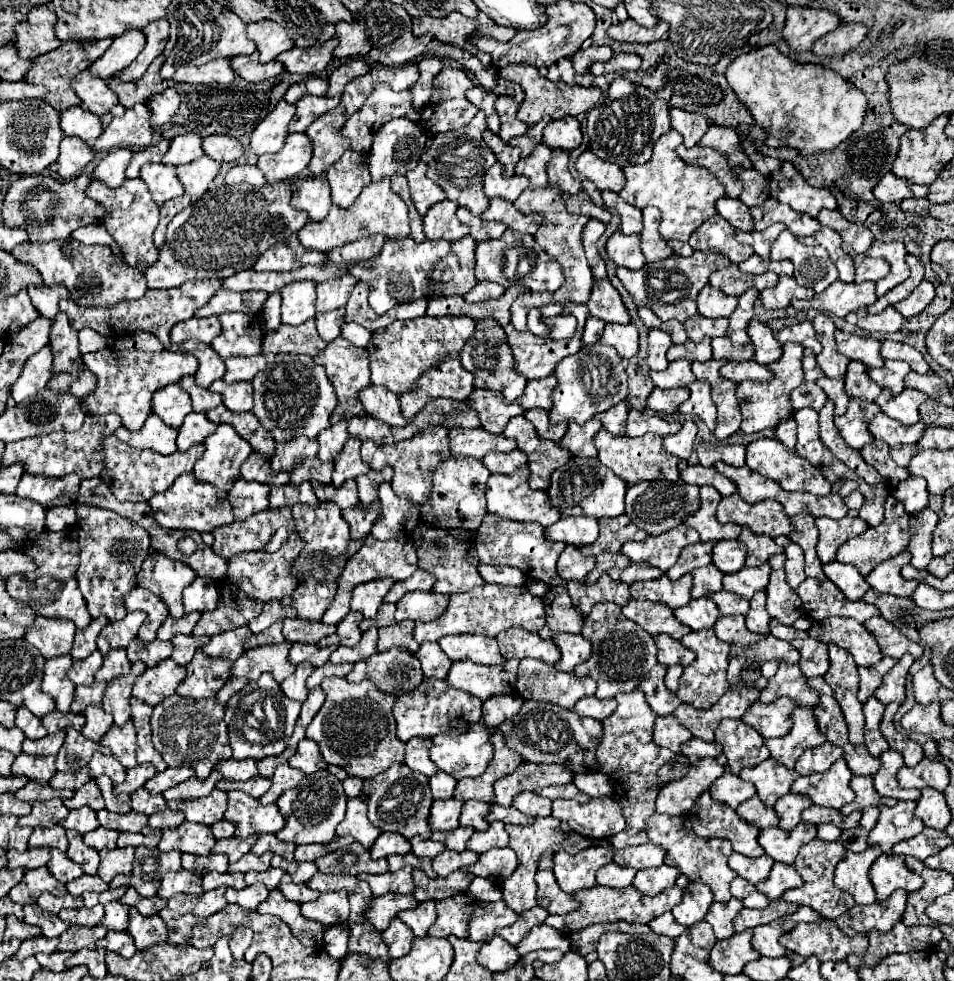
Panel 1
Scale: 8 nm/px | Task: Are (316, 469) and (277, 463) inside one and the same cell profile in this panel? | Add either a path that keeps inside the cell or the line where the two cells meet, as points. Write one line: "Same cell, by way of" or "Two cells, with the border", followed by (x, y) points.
Two cells, with the border (289, 472), (291, 472), (293, 466), (296, 466), (297, 462), (300, 462), (302, 459), (318, 456)

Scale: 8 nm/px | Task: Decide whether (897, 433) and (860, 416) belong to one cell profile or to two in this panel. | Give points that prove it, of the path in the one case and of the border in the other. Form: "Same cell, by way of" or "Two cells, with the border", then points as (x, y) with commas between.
Two cells, with the border (874, 439), (874, 436), (870, 433), (870, 431), (868, 431), (868, 425), (870, 424), (870, 421), (876, 415), (878, 415), (878, 413), (881, 412)

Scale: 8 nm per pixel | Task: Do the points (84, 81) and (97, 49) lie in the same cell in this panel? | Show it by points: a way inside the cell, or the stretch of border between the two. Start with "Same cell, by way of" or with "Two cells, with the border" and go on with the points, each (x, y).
Two cells, with the border (83, 106), (82, 100), (80, 99), (80, 97), (78, 97), (76, 91), (72, 89), (71, 80), (80, 71), (90, 68)

